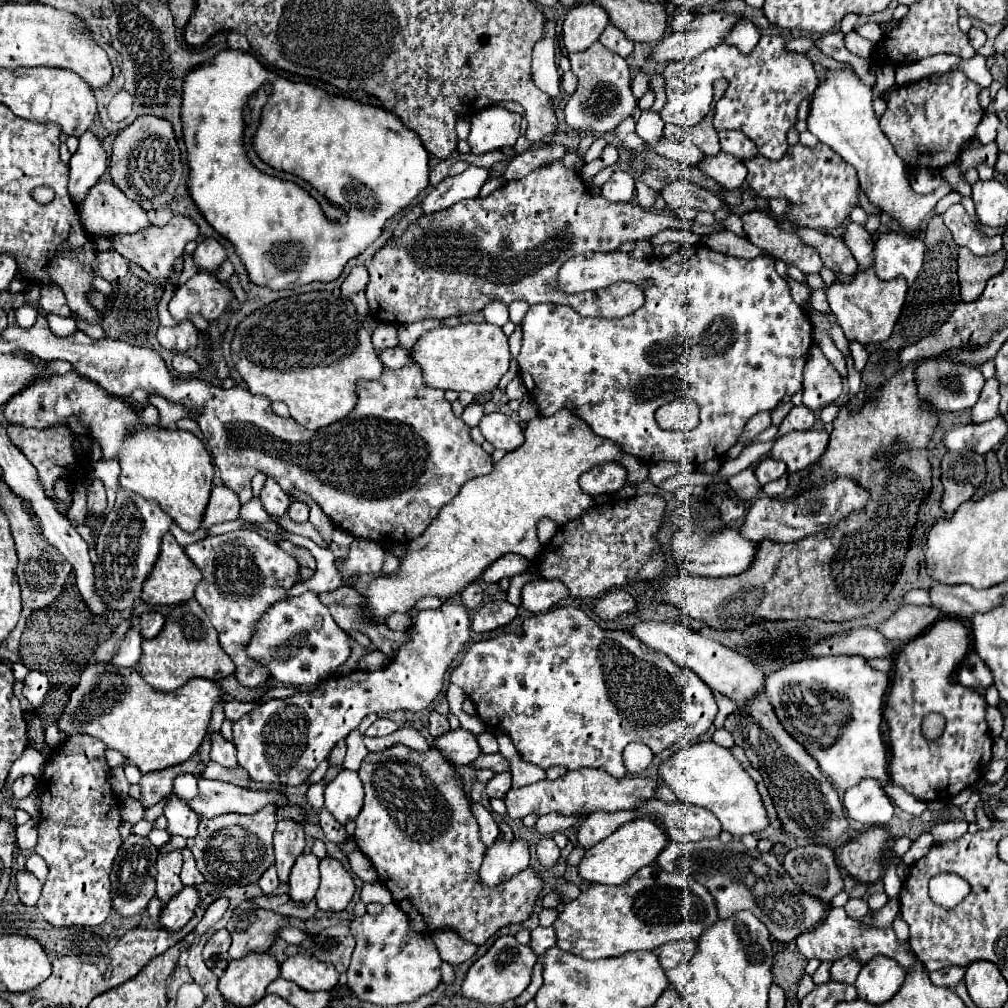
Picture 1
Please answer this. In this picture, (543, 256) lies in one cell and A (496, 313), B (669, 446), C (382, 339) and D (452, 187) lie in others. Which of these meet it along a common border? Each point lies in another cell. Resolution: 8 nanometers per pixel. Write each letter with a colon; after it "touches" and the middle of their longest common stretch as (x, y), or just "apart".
A: touches (493, 301)
B: touches (595, 289)
C: touches (389, 321)
D: touches (450, 206)

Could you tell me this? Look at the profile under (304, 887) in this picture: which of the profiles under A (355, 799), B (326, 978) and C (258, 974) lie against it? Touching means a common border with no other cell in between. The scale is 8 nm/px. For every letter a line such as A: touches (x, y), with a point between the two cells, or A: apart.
A: apart
B: apart
C: apart

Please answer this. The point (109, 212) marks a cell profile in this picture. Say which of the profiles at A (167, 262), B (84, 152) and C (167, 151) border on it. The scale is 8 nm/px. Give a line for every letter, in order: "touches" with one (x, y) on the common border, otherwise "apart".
A: touches (128, 233)
B: touches (88, 193)
C: touches (128, 197)

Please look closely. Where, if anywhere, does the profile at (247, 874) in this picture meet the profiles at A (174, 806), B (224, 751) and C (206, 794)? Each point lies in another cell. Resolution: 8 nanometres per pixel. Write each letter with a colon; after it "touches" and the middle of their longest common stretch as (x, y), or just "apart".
A: touches (197, 830)
B: apart
C: touches (239, 813)

